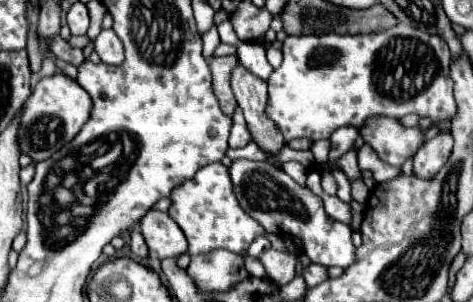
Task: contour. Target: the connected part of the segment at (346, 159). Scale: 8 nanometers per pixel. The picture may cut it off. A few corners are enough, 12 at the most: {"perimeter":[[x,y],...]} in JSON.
{"perimeter":[[354,147],[336,165],[349,180],[362,179]]}

